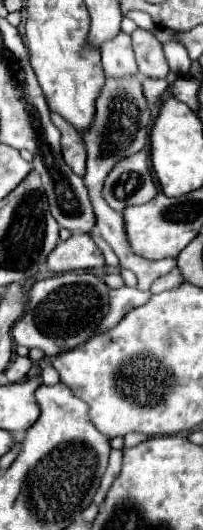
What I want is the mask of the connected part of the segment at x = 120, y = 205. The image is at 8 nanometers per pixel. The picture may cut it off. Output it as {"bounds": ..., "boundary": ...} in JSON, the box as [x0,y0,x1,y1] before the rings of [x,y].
{"bounds":[103,151,157,211],"boundary":[[[139,151],[115,165],[103,189],[109,207],[123,211],[127,205],[141,205],[157,195],[149,163],[149,151]]]}

